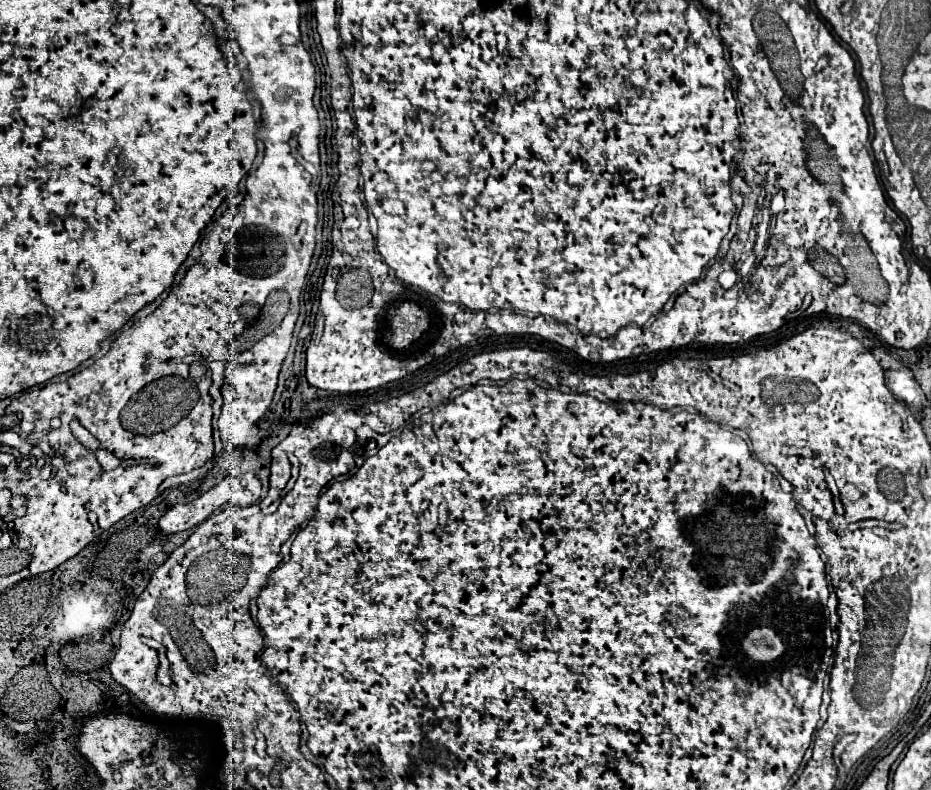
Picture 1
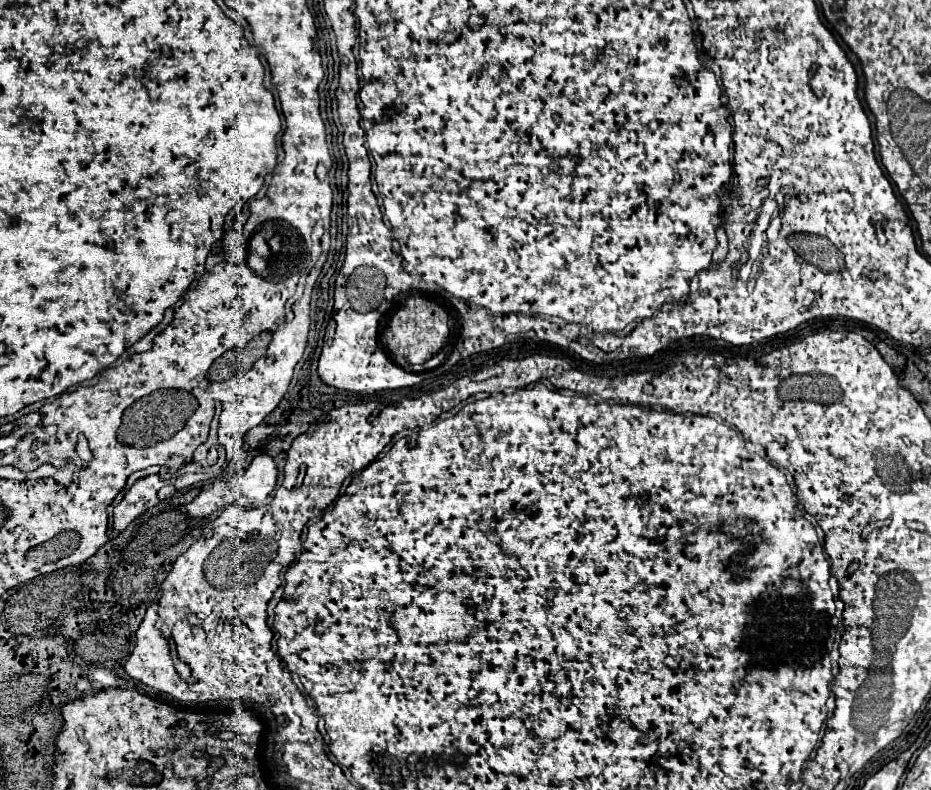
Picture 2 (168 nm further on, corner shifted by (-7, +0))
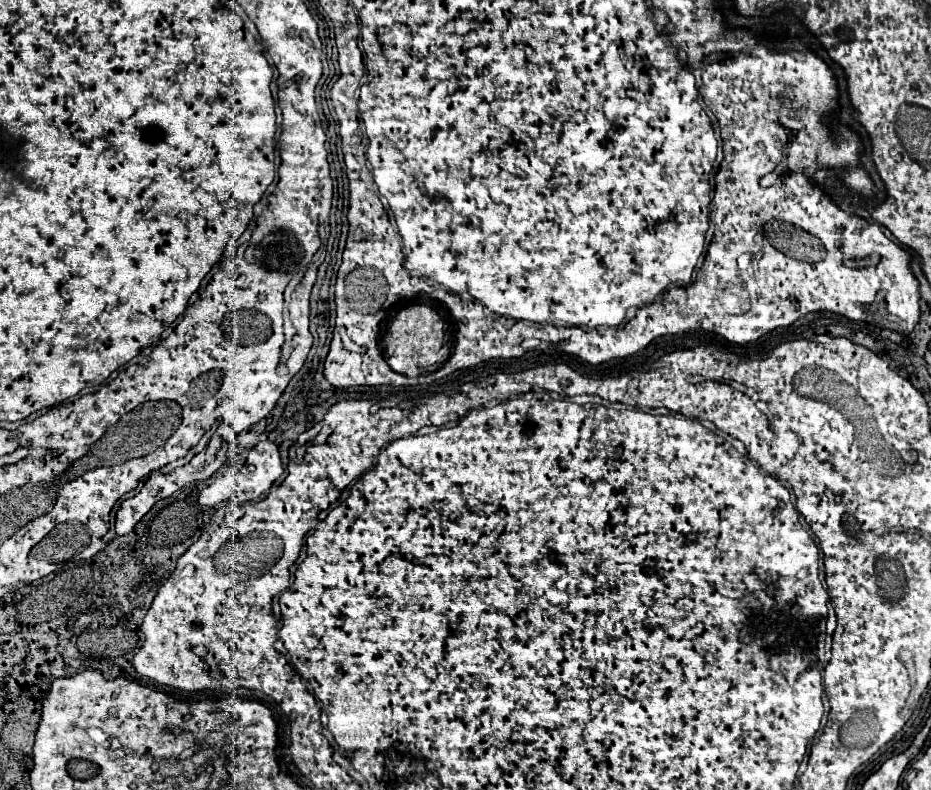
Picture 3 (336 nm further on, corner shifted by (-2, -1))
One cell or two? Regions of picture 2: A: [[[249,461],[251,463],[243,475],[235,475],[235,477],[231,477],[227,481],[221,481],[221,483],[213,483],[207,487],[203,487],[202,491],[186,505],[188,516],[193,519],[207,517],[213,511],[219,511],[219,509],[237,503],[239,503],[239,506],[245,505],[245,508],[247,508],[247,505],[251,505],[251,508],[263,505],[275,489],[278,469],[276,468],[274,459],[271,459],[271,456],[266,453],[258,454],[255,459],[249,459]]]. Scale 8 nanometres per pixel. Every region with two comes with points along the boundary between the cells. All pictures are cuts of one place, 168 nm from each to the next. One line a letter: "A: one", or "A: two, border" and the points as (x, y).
A: one

